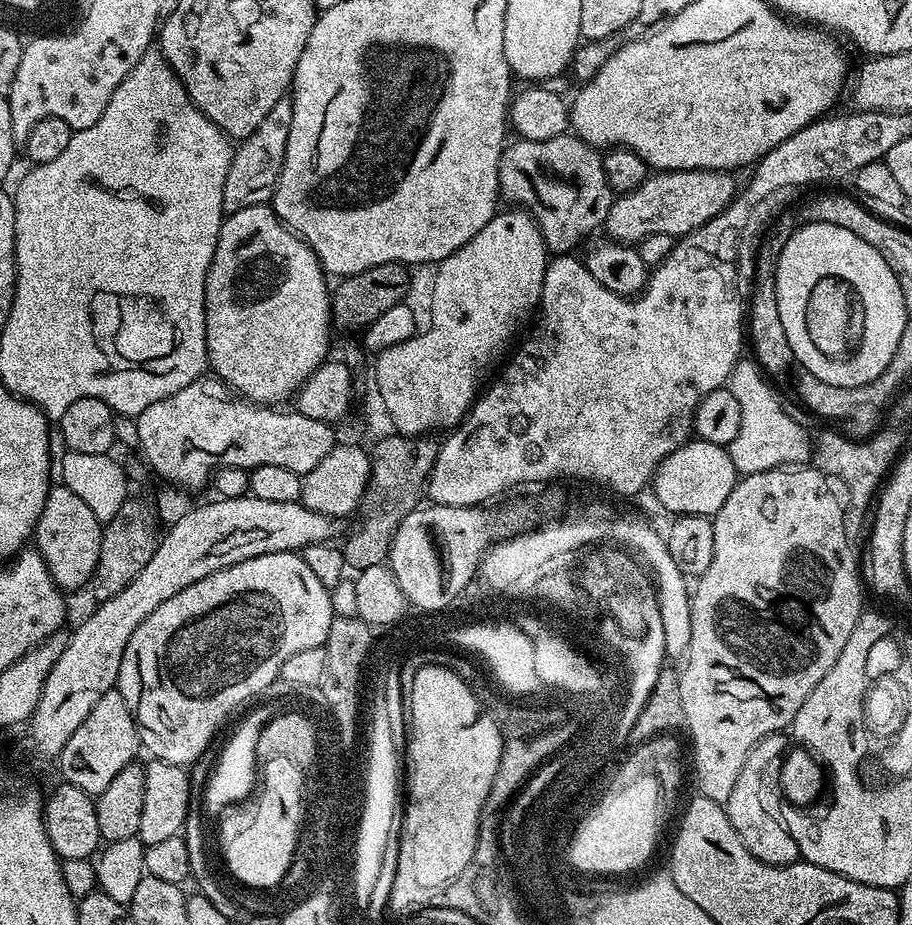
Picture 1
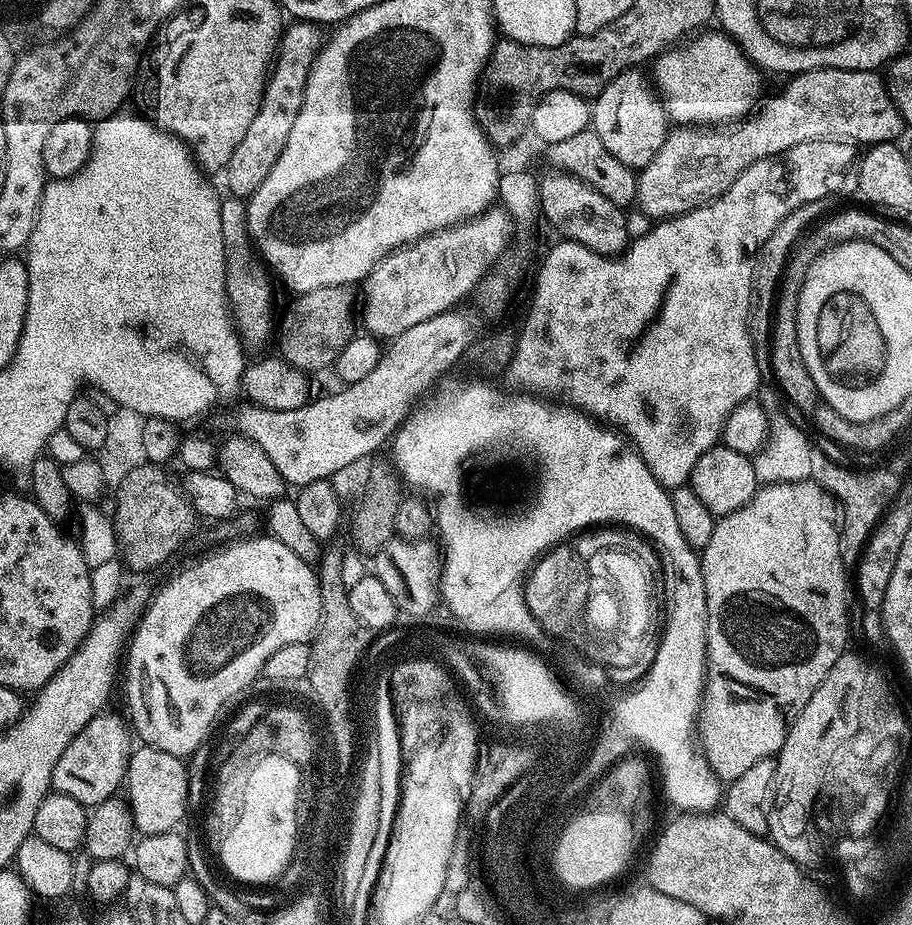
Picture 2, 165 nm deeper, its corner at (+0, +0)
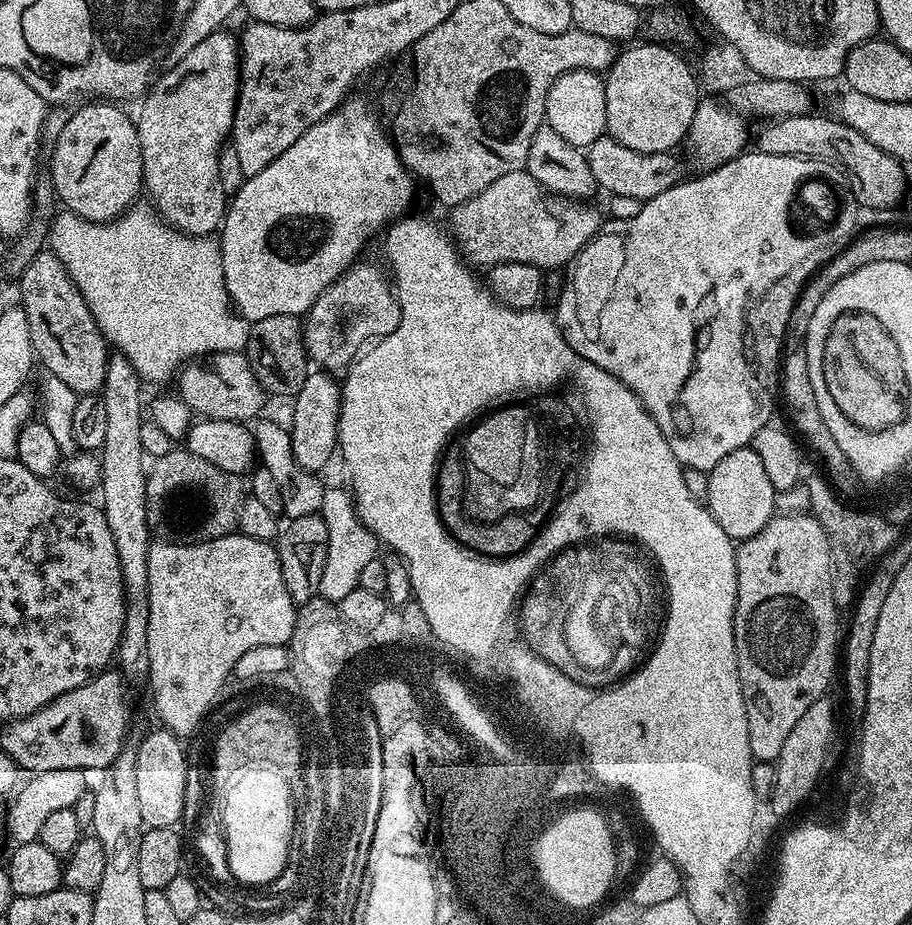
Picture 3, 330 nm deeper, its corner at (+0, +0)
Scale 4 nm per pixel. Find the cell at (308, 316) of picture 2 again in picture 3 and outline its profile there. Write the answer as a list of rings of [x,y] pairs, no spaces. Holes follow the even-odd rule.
[[[275,316],[274,318],[262,318],[252,324],[248,335],[248,341],[243,351],[250,362],[250,370],[254,370],[254,378],[258,378],[260,387],[269,397],[288,396],[295,397],[298,390],[302,390],[302,382],[306,382],[310,371],[310,357],[305,348],[304,329],[301,321],[295,316]]]

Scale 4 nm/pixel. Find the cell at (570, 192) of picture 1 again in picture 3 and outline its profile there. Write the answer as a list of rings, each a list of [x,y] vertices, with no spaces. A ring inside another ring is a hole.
[[[607,134],[597,138],[586,150],[586,155],[597,189],[608,196],[646,201],[670,190],[686,176],[685,161],[680,161],[675,151],[642,154],[638,150],[630,150],[630,146],[622,146],[622,142]]]

